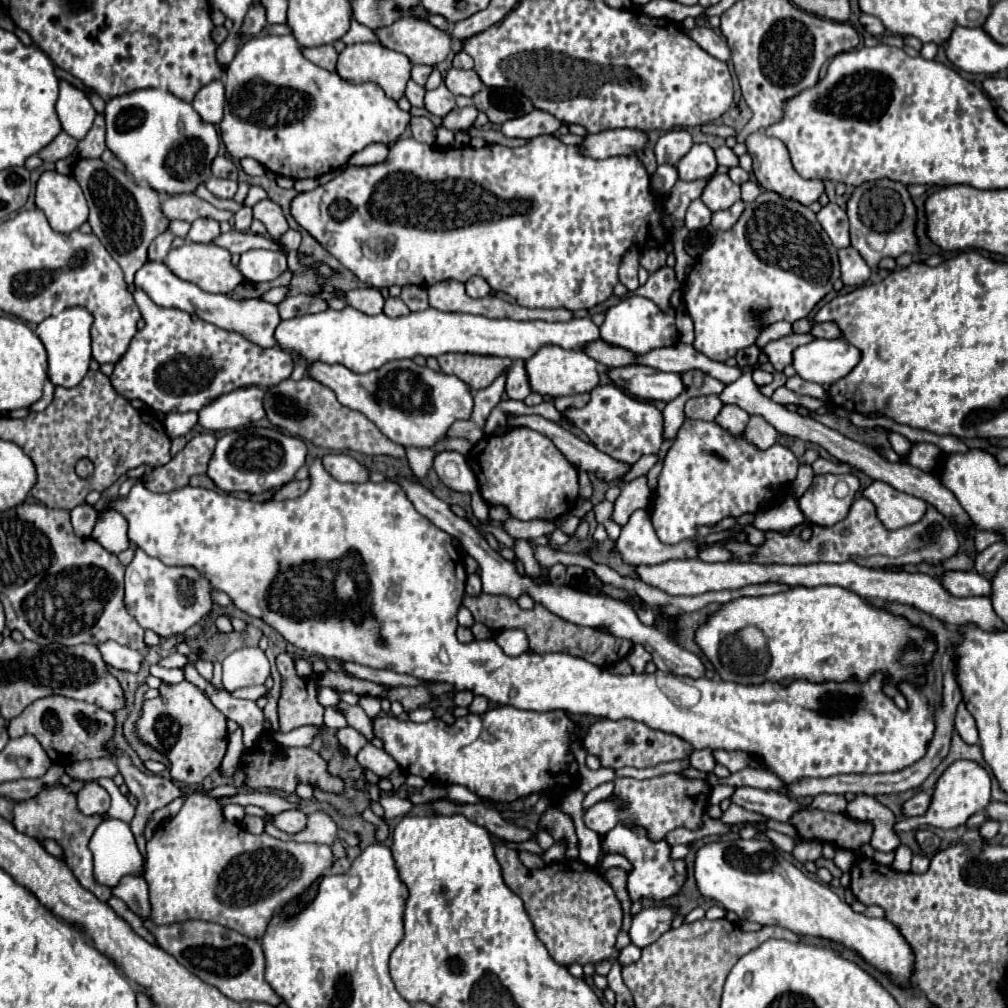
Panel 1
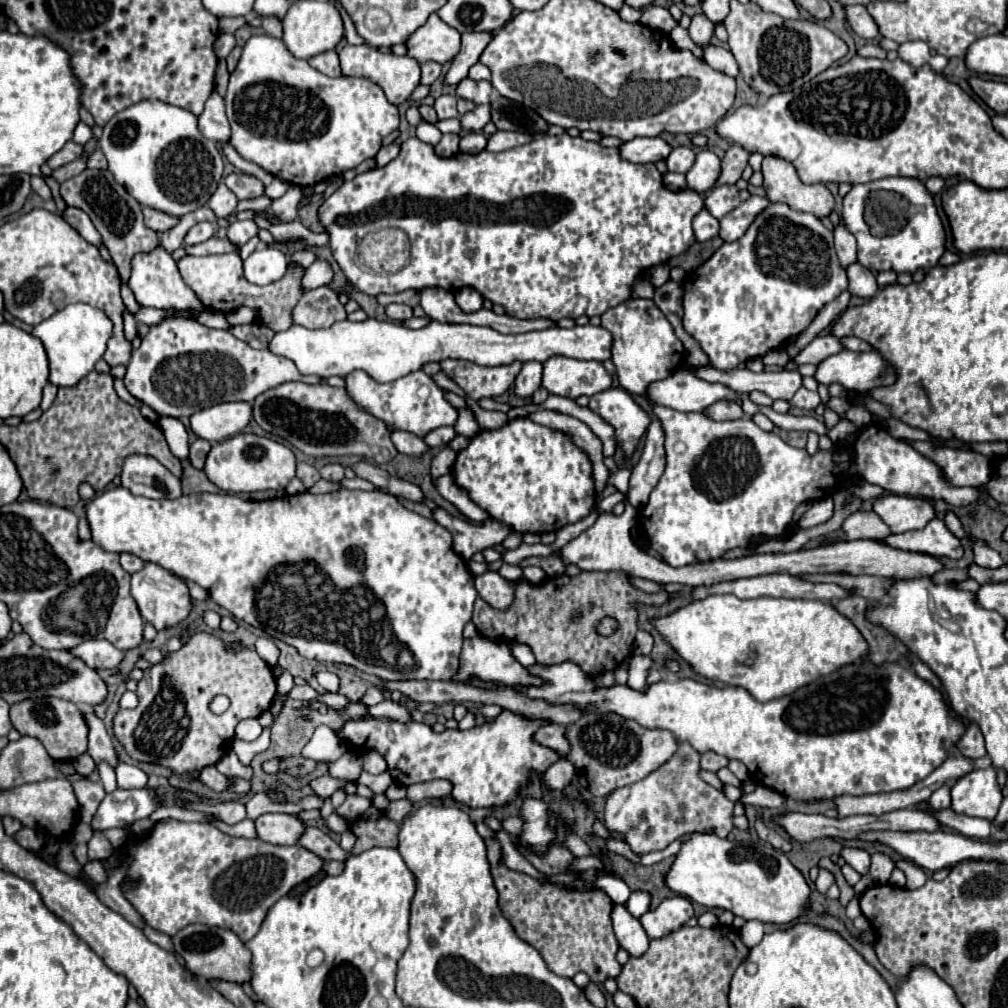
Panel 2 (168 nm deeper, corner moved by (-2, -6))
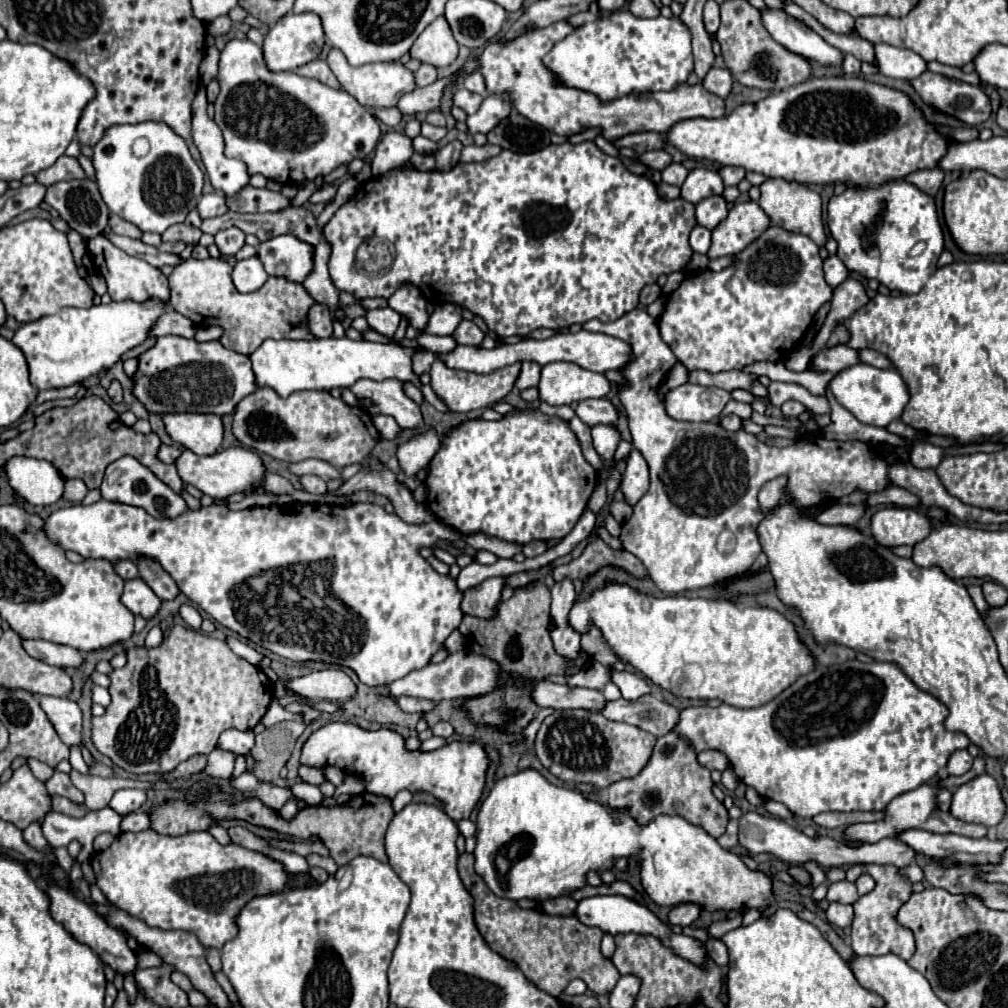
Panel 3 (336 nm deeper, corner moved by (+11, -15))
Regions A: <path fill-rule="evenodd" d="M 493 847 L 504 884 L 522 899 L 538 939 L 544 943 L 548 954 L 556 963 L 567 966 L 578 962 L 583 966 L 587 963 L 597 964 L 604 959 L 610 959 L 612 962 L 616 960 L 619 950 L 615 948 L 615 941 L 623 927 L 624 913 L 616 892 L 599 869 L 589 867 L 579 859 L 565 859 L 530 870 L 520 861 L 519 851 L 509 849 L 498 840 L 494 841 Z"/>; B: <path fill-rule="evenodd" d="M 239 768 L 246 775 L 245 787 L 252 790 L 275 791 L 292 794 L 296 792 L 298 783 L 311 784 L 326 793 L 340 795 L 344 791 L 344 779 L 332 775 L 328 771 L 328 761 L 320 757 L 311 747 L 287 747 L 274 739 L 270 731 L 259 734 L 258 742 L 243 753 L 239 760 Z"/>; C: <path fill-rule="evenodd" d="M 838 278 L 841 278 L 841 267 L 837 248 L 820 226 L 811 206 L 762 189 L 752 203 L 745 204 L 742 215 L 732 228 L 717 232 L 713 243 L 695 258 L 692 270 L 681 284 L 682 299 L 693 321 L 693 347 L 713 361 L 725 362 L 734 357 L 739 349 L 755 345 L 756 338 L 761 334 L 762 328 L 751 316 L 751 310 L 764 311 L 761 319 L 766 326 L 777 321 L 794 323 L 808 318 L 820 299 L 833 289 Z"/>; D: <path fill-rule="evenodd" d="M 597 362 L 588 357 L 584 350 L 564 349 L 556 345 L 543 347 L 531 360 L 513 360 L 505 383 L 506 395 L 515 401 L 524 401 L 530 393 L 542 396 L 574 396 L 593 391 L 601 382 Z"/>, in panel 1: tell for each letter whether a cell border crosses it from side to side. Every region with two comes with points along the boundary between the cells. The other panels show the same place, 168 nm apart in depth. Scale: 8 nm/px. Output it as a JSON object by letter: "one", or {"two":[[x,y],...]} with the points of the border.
{"A":"one","B":"one","C":"one","D":{"two":[[525,360],[524,368],[527,383],[533,391]]}}

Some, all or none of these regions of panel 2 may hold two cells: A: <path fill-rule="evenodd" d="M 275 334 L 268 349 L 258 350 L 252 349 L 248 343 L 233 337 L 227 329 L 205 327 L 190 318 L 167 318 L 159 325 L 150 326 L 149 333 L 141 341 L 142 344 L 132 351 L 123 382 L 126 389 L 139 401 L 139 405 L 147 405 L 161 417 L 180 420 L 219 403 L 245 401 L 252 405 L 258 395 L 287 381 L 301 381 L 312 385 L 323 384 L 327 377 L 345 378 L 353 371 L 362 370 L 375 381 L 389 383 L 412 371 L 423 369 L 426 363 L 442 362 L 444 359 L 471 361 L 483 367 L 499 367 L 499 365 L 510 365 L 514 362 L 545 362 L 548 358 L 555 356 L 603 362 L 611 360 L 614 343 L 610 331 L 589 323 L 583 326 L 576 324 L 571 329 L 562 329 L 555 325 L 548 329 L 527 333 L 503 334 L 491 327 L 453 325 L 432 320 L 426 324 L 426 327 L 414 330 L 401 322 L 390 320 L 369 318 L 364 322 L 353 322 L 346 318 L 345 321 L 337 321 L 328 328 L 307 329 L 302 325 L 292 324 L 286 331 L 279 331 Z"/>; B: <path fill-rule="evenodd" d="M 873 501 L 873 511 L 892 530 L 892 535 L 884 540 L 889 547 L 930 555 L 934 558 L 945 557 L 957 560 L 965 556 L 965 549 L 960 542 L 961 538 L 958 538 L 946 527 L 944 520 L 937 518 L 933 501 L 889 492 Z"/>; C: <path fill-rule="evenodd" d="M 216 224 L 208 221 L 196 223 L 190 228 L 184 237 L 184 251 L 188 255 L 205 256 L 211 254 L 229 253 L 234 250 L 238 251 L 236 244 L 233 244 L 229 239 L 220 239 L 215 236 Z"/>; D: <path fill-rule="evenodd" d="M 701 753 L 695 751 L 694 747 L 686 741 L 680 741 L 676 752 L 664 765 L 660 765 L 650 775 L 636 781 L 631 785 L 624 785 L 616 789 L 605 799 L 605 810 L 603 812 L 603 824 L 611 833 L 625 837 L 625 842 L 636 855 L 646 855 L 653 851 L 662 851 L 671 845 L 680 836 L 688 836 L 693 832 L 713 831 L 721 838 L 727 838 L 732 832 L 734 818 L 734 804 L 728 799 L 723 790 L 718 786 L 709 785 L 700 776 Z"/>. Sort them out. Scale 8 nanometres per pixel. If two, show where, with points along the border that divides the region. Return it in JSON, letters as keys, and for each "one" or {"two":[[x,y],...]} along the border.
{"A":{"two":[[268,349],[275,354],[288,358],[303,375],[316,374],[323,379]]},"B":{"two":[[936,518],[932,518],[922,528],[892,534]]},"C":{"two":[[214,236],[202,242],[184,246]]},"D":"one"}

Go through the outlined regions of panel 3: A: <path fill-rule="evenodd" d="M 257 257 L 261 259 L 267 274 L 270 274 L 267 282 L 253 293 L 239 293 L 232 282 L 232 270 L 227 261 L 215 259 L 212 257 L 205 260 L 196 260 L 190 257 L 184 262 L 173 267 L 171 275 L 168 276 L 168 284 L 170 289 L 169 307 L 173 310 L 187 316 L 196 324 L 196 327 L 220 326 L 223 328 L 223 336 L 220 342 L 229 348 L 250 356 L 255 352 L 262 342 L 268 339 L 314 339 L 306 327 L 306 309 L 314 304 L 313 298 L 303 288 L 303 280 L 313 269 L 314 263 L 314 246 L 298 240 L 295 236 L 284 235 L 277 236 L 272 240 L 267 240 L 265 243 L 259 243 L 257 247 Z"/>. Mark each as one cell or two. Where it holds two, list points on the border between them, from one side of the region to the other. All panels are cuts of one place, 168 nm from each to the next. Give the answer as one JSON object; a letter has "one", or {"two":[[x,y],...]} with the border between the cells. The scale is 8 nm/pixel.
{"A":{"two":[[270,275],[284,275],[293,281],[301,283]]}}

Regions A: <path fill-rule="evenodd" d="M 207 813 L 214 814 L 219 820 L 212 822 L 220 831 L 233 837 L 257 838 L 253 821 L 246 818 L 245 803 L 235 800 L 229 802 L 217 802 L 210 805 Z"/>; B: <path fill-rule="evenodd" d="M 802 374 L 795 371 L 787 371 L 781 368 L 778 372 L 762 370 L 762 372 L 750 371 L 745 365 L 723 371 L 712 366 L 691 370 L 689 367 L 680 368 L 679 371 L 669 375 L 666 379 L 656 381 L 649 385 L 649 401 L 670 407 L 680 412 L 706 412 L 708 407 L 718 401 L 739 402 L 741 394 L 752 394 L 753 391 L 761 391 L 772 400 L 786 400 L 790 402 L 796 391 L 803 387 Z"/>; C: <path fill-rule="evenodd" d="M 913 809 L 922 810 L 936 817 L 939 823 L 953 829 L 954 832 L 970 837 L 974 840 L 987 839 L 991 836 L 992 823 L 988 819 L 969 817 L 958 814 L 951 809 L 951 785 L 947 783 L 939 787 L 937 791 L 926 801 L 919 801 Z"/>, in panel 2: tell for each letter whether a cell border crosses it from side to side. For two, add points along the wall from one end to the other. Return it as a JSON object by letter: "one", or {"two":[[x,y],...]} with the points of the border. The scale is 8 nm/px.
{"A":{"two":[[247,818],[234,824],[228,824],[219,820]]},"B":{"two":[[694,371],[700,378],[710,382],[721,382],[740,394]]},"C":{"two":[[927,800],[928,804],[936,810],[939,808],[950,808]]}}

